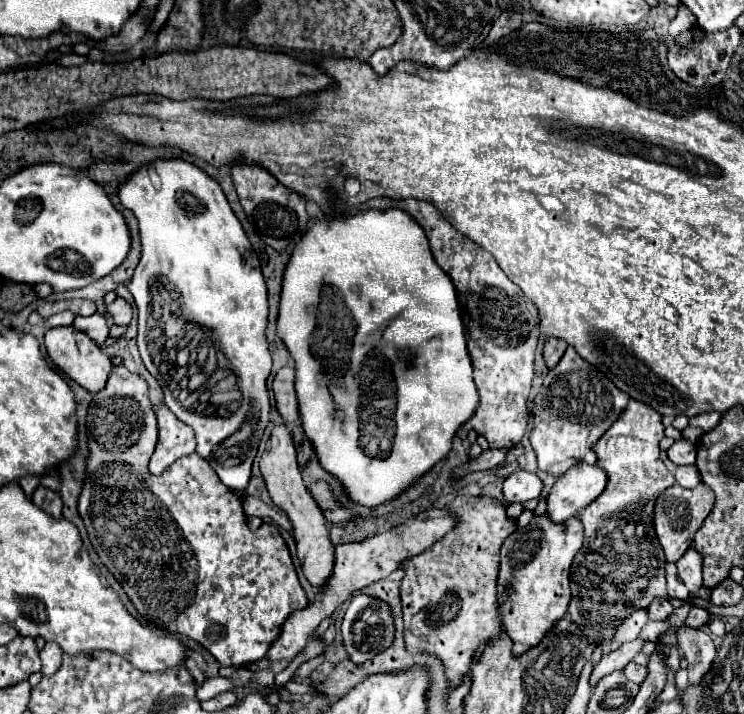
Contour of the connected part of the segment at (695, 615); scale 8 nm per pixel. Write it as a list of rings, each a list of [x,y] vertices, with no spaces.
[[[692,607],[688,617],[686,617],[686,627],[694,627],[694,629],[700,629],[706,621],[710,619],[710,613],[702,607]]]

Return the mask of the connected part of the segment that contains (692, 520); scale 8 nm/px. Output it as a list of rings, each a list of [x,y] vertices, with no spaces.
[[[698,483],[694,489],[682,489],[680,485],[672,485],[658,495],[654,505],[654,531],[668,563],[676,563],[682,557],[682,553],[686,553],[686,549],[692,545],[690,539],[712,511],[712,505],[714,505],[714,493],[702,483]]]

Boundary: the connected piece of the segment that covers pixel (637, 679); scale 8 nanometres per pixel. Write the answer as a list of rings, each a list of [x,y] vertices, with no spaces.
[[[632,661],[630,665],[626,665],[626,667],[624,667],[624,675],[626,675],[630,681],[634,681],[636,685],[640,685],[640,683],[644,681],[644,677],[646,677],[646,667],[636,665],[636,663]]]

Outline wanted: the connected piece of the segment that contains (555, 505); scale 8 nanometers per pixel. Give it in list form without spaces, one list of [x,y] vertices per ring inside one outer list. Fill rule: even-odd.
[[[586,463],[574,465],[566,471],[546,497],[546,515],[550,521],[566,521],[570,517],[580,515],[602,491],[606,485],[606,473],[600,467],[590,467]]]

